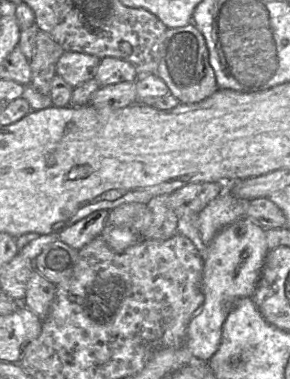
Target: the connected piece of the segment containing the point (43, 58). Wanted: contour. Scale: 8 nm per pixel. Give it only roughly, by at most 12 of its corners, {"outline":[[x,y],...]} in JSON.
{"outline":[[39,30],[31,59],[31,85],[49,95],[65,52]]}

